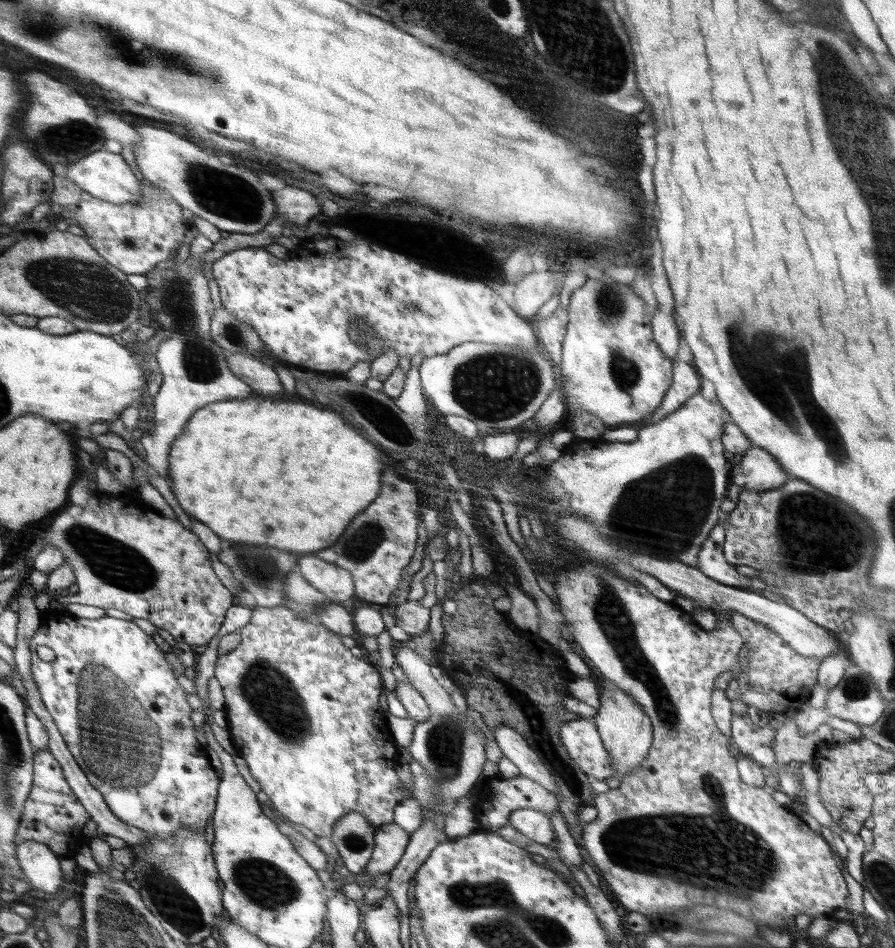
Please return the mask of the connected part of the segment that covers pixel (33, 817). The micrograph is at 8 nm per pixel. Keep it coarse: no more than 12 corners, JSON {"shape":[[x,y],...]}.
{"shape":[[48,749],[36,751],[33,788],[18,822],[32,840],[72,857],[92,838],[91,816]]}

